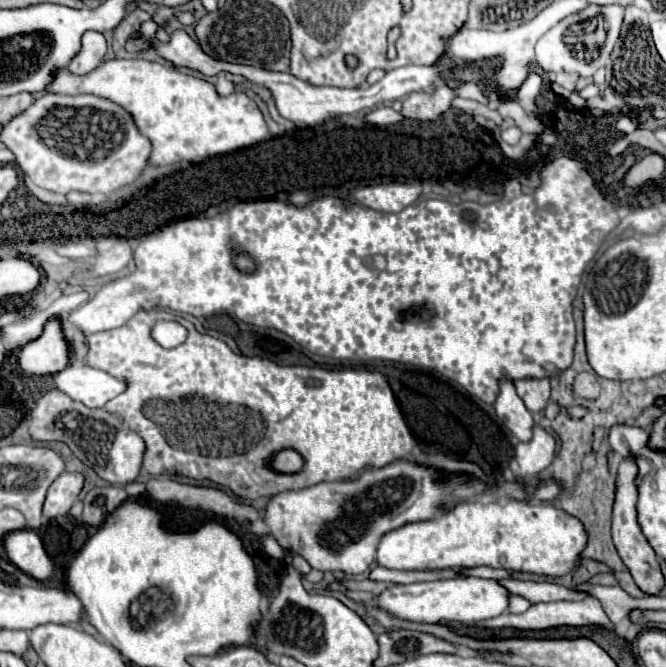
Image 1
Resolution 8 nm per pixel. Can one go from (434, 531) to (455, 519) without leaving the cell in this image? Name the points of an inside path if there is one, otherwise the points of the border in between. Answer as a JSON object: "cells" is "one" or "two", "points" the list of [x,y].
{"cells":"one","points":[[451,537]]}

